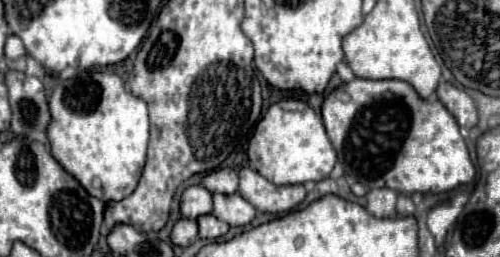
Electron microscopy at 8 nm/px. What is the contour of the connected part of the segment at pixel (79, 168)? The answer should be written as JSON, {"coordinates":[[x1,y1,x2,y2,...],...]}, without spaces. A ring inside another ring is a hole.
{"coordinates":[[80,71,70,79,62,79,50,95,50,123,48,123,48,141,54,159,76,179,82,187,98,197,100,201,120,201,128,197,142,175,144,161,146,161,146,147,148,147,148,107,142,99,134,97,126,91,122,79,116,73,108,71]]}

